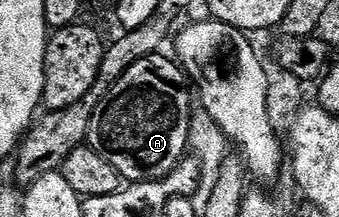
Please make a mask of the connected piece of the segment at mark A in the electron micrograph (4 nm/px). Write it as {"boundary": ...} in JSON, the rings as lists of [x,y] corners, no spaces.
{"boundary":[[[159,51],[138,59],[110,87],[90,119],[87,145],[98,151],[128,183],[161,181],[189,152],[194,97],[183,89],[186,82],[183,68],[171,56],[163,55]]]}

